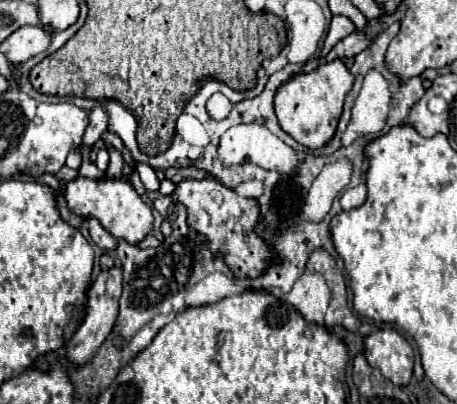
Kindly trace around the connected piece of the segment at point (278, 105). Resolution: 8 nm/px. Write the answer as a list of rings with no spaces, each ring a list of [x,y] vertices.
[[[336,59],[332,63],[318,65],[312,73],[302,73],[296,77],[290,77],[276,93],[274,109],[280,121],[280,127],[296,139],[300,145],[308,149],[320,149],[330,143],[334,137],[334,131],[338,127],[338,119],[342,115],[342,105],[352,89],[352,73],[346,69],[346,65]]]

